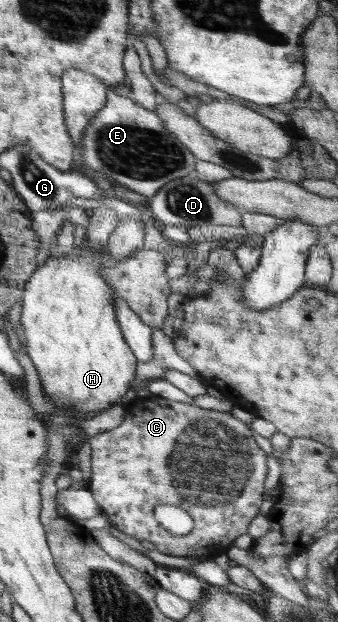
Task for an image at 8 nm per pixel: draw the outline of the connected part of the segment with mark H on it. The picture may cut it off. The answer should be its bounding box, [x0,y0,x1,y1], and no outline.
[20,249,138,416]

